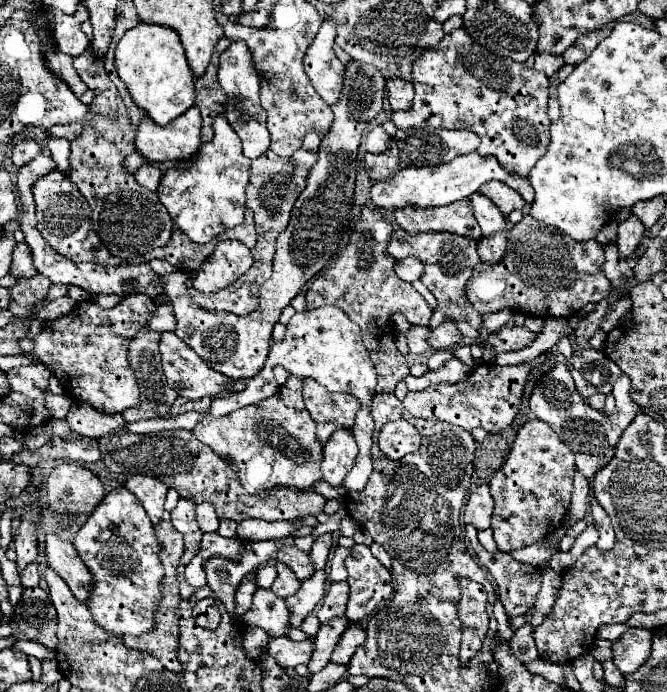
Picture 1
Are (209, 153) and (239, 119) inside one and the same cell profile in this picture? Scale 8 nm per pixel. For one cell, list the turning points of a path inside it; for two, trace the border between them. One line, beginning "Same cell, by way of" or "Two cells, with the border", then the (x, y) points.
Two cells, with the border (225, 115), (233, 131), (240, 137), (243, 155), (251, 161)

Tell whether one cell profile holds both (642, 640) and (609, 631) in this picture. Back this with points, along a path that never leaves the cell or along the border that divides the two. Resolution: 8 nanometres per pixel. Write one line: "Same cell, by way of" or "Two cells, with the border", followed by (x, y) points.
Two cells, with the border (613, 643), (616, 642), (616, 640), (618, 640), (620, 636), (623, 636), (624, 632), (628, 630), (629, 627)

